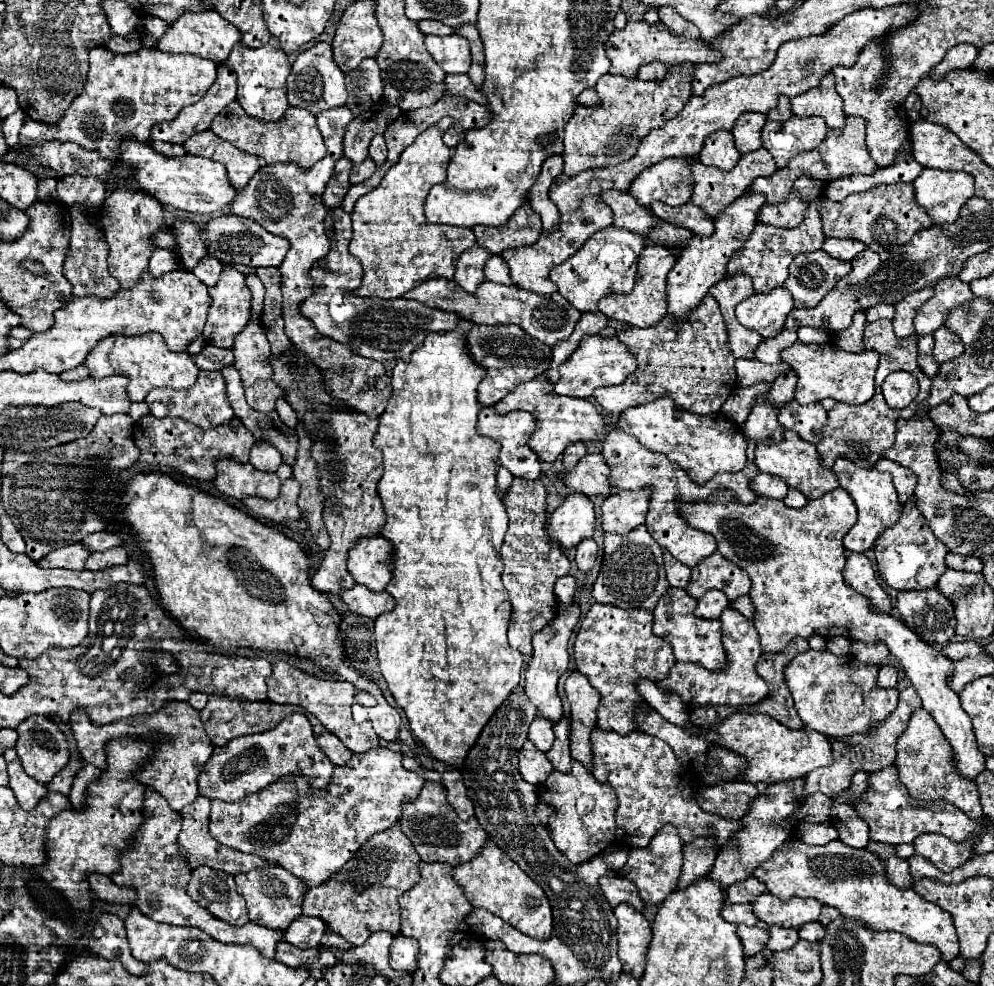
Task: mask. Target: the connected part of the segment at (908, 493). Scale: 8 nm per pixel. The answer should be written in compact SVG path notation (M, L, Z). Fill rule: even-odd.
M880 459L874 467L876 467L878 471L888 471L888 473L892 475L894 487L896 487L896 491L898 491L898 499L900 499L900 503L904 505L904 503L912 497L912 493L914 493L916 475L914 475L910 469L898 465L898 463L890 461L890 459Z

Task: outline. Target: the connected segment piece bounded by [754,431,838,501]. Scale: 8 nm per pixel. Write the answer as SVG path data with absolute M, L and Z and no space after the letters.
M784 431L784 439L780 443L758 443L754 463L760 472L784 479L788 483L788 487L798 489L810 501L822 497L828 491L834 491L838 487L838 477L834 477L834 471L822 469L816 445L810 445L808 441L800 439L794 431Z

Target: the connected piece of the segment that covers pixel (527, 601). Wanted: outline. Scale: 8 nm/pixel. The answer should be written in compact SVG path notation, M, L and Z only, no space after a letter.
M516 477L506 495L506 511L510 527L506 531L500 557L504 561L502 581L512 603L508 641L520 653L532 655L532 635L548 625L558 611L554 583L568 575L570 561L560 547L554 547L554 543L546 539L546 491L540 479L528 481Z

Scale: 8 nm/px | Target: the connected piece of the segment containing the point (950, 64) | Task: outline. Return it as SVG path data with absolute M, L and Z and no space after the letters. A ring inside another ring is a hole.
M956 45L930 71L930 77L932 79L942 79L942 75L946 75L952 69L968 69L968 67L972 67L976 55L978 55L978 49L974 45Z

